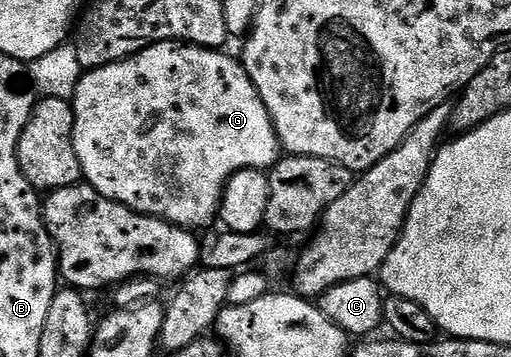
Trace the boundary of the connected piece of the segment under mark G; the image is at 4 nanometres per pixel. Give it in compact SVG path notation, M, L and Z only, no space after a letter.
M167 41L143 46L142 50L131 55L128 59L121 59L118 63L109 63L103 67L87 70L78 82L78 88L72 100L74 108L74 148L76 157L80 161L82 178L89 186L97 189L104 197L116 201L141 215L155 215L157 219L164 219L178 227L199 229L217 220L222 205L222 188L225 187L237 171L266 171L273 168L280 158L280 144L278 134L274 128L272 117L260 97L256 93L256 85L248 77L237 58L234 59L222 49L211 49L197 45L187 45L181 41Z

